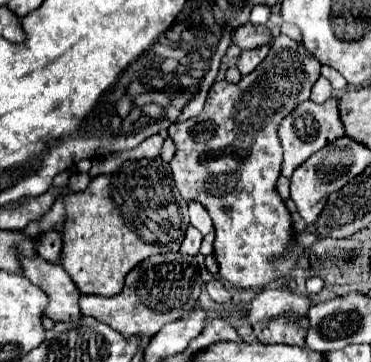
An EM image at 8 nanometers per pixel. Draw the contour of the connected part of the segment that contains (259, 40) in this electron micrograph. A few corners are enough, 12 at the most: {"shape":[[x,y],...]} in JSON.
{"shape":[[246,23],[234,31],[240,49],[256,49],[272,41],[266,25]]}

